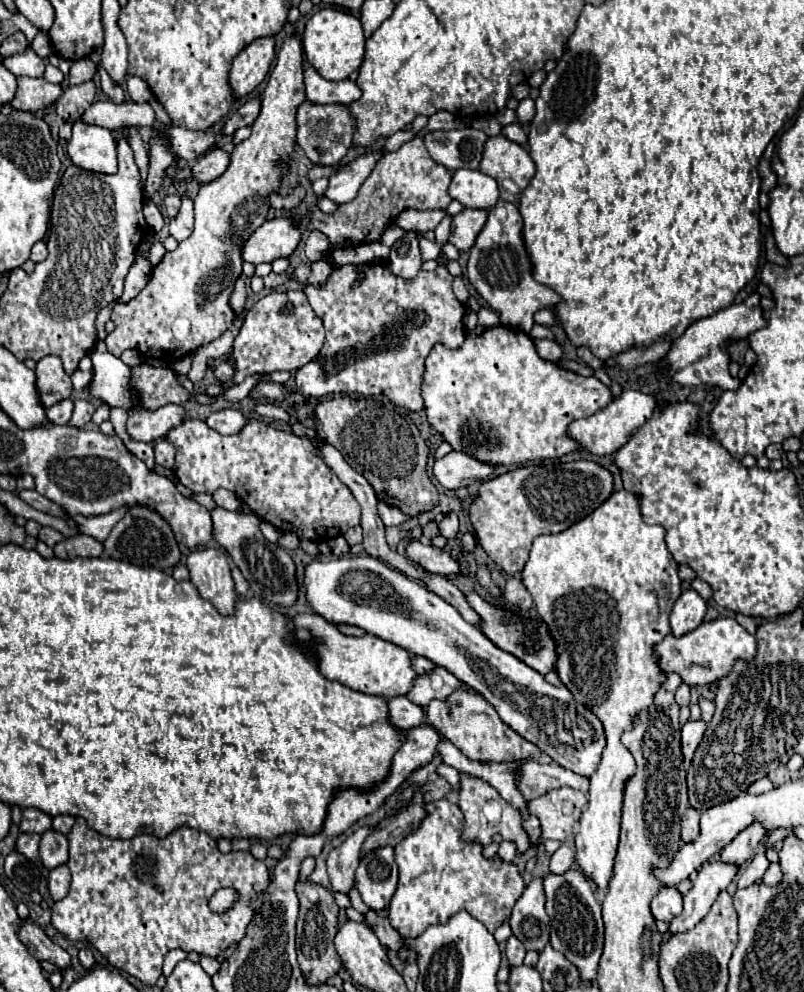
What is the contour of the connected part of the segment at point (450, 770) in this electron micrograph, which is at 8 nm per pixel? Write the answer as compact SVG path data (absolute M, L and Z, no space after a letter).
M442 763L442 765L438 767L438 775L442 775L442 777L458 791L458 779L460 779L460 773L458 773L454 767L448 767L448 765Z

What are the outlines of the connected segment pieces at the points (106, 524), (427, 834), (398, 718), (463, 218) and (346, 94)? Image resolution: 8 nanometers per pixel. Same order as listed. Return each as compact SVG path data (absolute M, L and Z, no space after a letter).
M122 507L122 509L116 509L112 513L106 513L106 515L98 515L98 517L84 517L84 515L72 515L74 517L74 523L80 525L80 531L84 535L90 535L94 537L96 541L104 543L112 531L112 527L120 521L120 517L124 517L128 507Z
M426 803L426 811L428 815L420 829L394 847L400 881L388 907L390 925L404 937L418 937L428 925L444 923L452 913L466 909L494 931L496 925L500 927L510 917L514 903L522 895L522 875L512 863L500 861L500 857L484 859L480 845L460 841L464 819L456 803Z
M392 697L388 699L388 709L390 709L390 721L392 725L396 725L398 729L412 729L412 727L420 727L426 721L424 711L414 705L408 697Z
M464 209L462 213L452 217L452 233L450 243L460 251L470 251L470 247L476 241L476 235L484 227L486 211L480 209Z
M308 67L304 71L304 83L306 83L306 97L314 103L342 103L350 105L362 97L360 87L350 81L326 81L316 73L316 69Z

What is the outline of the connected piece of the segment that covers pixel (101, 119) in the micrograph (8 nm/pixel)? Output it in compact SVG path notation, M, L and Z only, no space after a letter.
M94 101L80 117L88 125L98 125L108 131L124 127L150 127L154 125L154 111L148 103L114 103Z

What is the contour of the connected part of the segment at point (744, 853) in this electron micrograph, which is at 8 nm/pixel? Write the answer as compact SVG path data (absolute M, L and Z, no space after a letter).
M750 825L748 829L744 829L744 833L740 833L732 843L728 843L720 851L720 861L736 867L744 867L746 861L754 857L754 847L762 841L764 835L766 831L760 829L760 825Z

